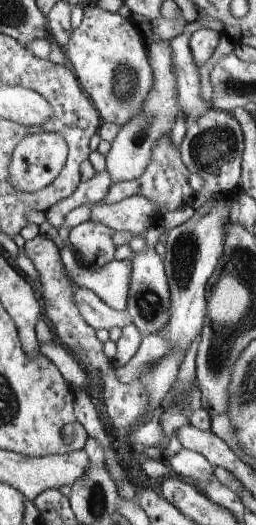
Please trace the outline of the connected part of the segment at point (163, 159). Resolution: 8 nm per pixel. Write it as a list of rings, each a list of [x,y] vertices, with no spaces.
[[[170,133],[159,139],[146,173],[132,181],[113,183],[106,197],[100,203],[115,204],[132,196],[144,196],[159,205],[159,213],[176,211],[176,209],[180,209],[185,205],[192,205],[195,200],[196,194],[192,191],[191,183],[188,181],[191,174],[191,171],[184,163],[181,148],[177,148],[171,142]]]

